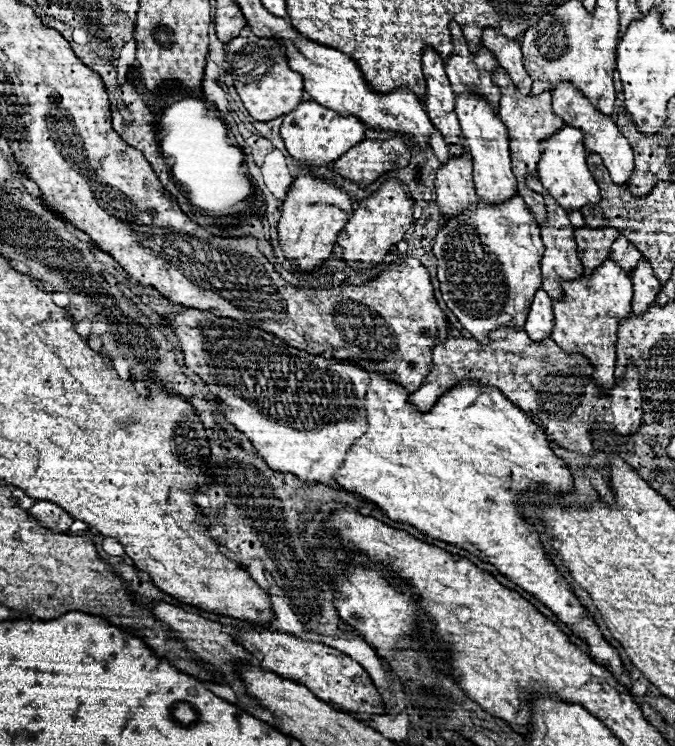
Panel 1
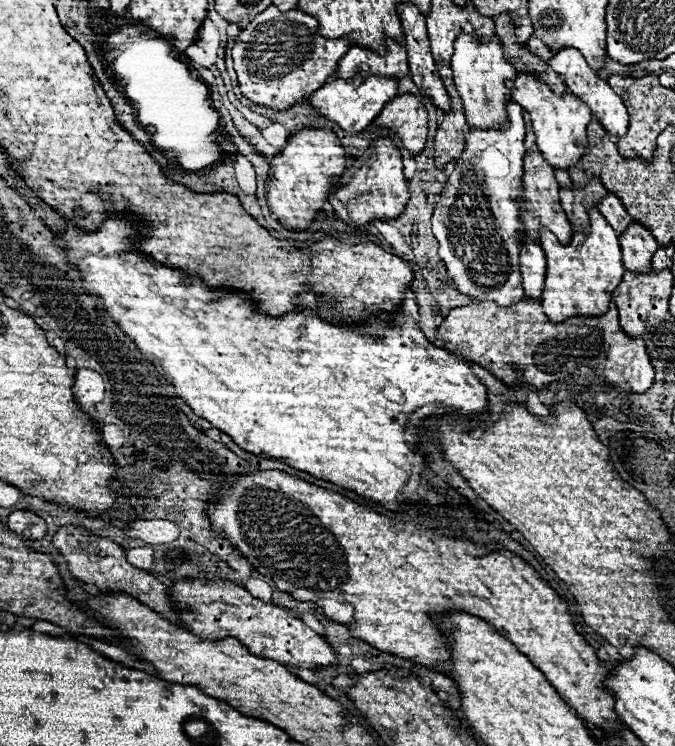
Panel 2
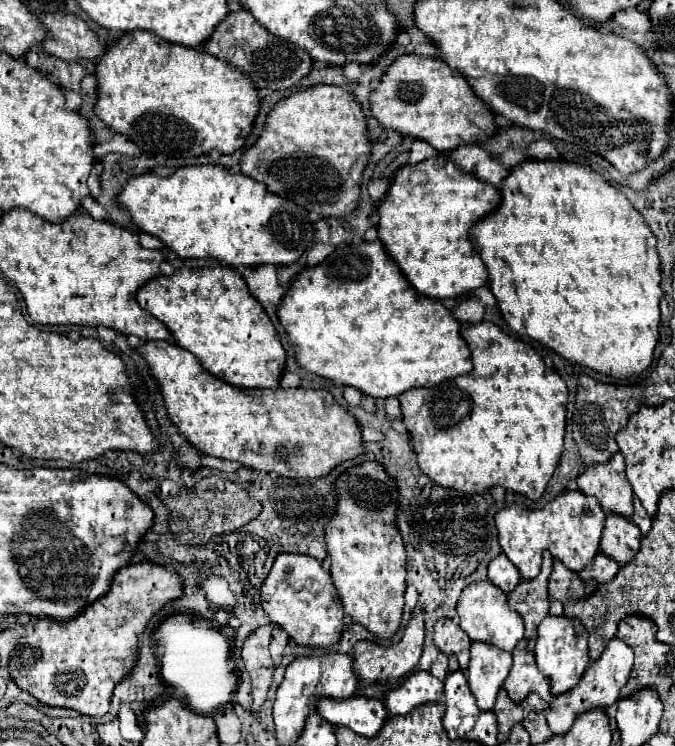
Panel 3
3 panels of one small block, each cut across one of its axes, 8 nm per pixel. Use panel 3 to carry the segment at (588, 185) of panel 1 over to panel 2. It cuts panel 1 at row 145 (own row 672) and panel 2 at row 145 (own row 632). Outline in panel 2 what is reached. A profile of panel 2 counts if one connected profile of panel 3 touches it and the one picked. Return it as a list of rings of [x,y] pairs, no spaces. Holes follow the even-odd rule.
[[[518,74],[518,78],[506,82],[506,86],[512,88],[512,100],[518,102],[530,114],[536,144],[546,162],[550,162],[554,170],[568,170],[570,166],[574,166],[582,158],[582,154],[586,154],[586,128],[592,120],[590,108],[570,92],[566,92],[564,96],[556,96],[544,82],[540,82],[532,74]]]

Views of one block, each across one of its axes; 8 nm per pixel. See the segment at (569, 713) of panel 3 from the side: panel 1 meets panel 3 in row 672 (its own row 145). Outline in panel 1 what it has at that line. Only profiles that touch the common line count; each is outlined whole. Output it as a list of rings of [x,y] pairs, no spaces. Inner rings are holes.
[[[568,82],[558,84],[558,88],[552,92],[552,110],[554,110],[554,114],[558,114],[568,126],[582,130],[586,152],[588,152],[588,154],[600,154],[602,160],[604,160],[604,166],[606,166],[608,172],[610,172],[610,178],[614,180],[614,184],[626,186],[628,180],[630,180],[630,174],[634,172],[634,154],[632,154],[632,148],[630,148],[628,140],[618,132],[616,124],[614,124],[608,116],[596,112],[596,110],[590,106],[590,102],[588,102],[576,88],[572,88],[572,84],[568,84]]]

